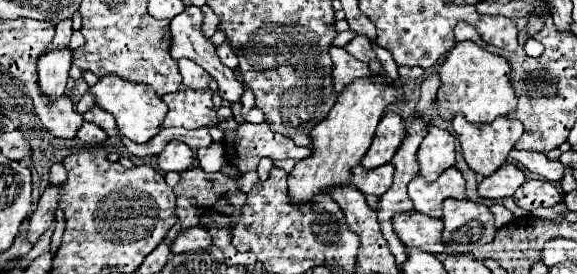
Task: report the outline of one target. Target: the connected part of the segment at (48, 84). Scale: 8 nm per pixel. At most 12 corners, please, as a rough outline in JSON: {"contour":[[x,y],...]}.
{"contour":[[72,50],[38,58],[40,90],[50,98],[66,90]]}

